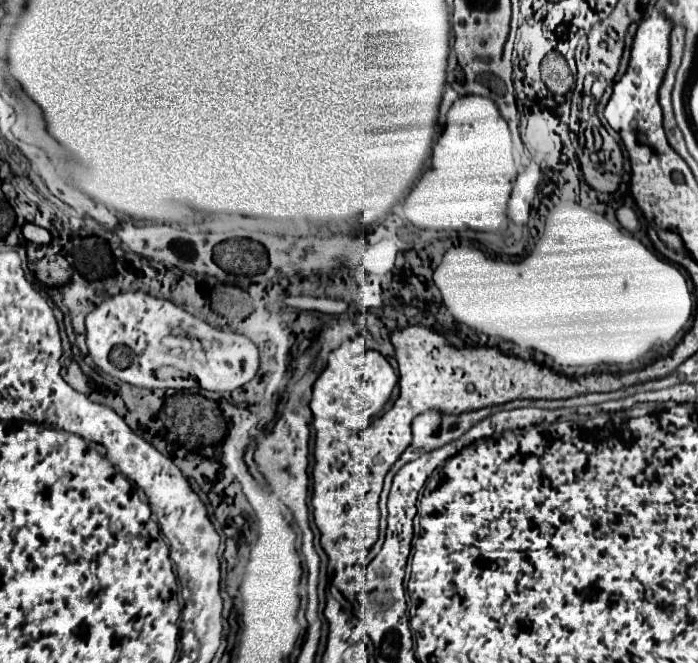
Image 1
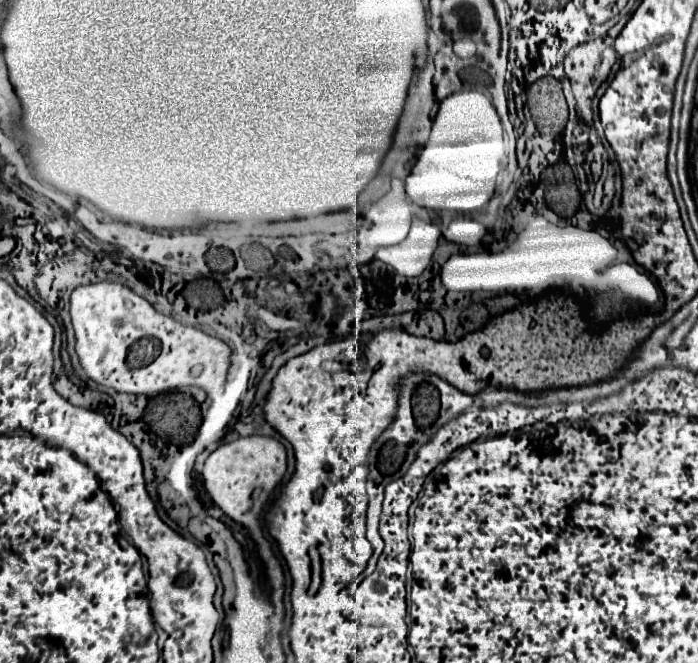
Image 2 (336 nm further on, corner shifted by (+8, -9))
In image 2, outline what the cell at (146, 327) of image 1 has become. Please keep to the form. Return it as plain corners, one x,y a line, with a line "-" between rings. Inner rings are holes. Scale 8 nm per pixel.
114,281
80,285
70,295
70,309
76,331
76,355
84,373
92,381
122,393
162,393
182,385
196,385
206,393
224,391
224,381
230,367
230,347
224,341
202,333
200,329
182,325
172,317
158,313
144,297
136,295
126,285

